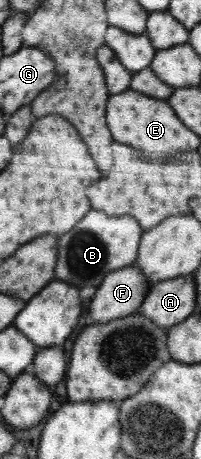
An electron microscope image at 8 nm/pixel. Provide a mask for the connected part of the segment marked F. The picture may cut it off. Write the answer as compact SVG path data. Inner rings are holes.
M134 262L134 267L125 267L113 272L100 283L95 295L89 300L91 323L109 323L137 313L143 305L147 291L147 277Z

